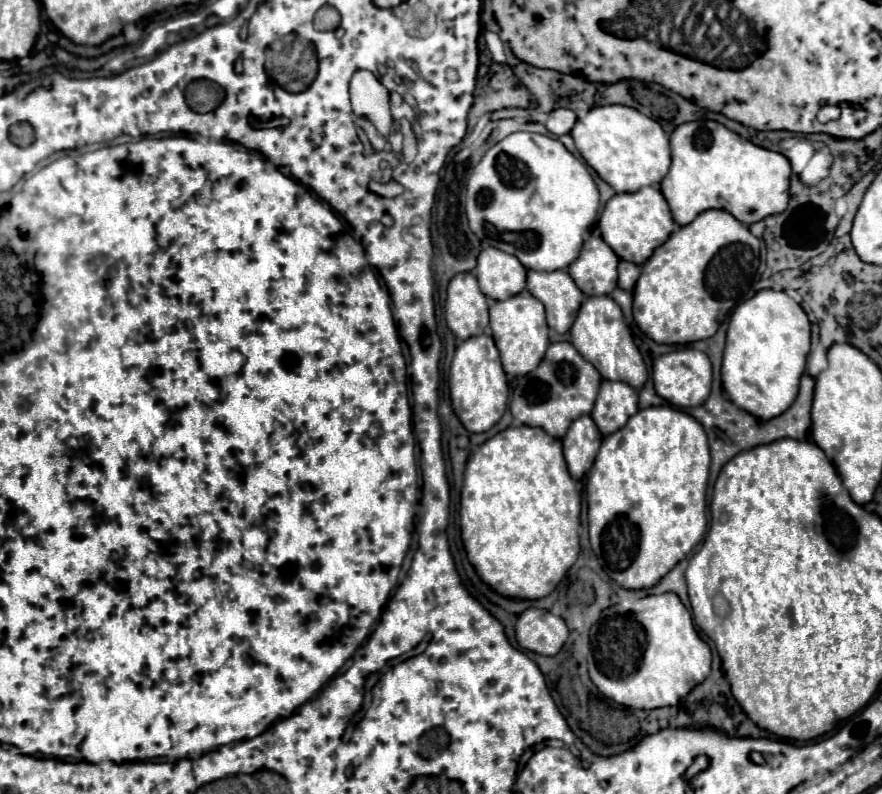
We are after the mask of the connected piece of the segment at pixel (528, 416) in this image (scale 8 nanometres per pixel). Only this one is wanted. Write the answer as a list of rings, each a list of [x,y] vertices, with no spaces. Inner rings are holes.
[[[552,343],[536,371],[518,379],[510,401],[510,413],[516,423],[542,427],[552,437],[560,439],[564,437],[564,431],[568,429],[572,419],[578,419],[580,415],[592,411],[600,383],[602,377],[596,367],[586,361],[572,343]]]

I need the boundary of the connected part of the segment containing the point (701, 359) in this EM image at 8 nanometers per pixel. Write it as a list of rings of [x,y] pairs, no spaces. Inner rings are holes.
[[[678,349],[672,353],[664,353],[656,359],[652,369],[652,379],[656,393],[664,397],[670,405],[686,409],[686,407],[698,407],[702,405],[710,395],[710,383],[712,383],[712,365],[704,351],[698,349]]]

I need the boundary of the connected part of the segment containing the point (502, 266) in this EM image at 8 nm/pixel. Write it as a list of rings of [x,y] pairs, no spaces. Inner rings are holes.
[[[490,245],[478,255],[474,275],[484,295],[492,299],[508,299],[526,287],[526,267],[514,255]]]

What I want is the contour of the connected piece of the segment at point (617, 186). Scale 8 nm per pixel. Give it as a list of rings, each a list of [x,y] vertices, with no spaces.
[[[604,105],[590,109],[576,121],[570,131],[576,149],[586,163],[608,183],[616,193],[638,191],[646,185],[658,185],[670,167],[668,135],[648,115],[624,105]]]

